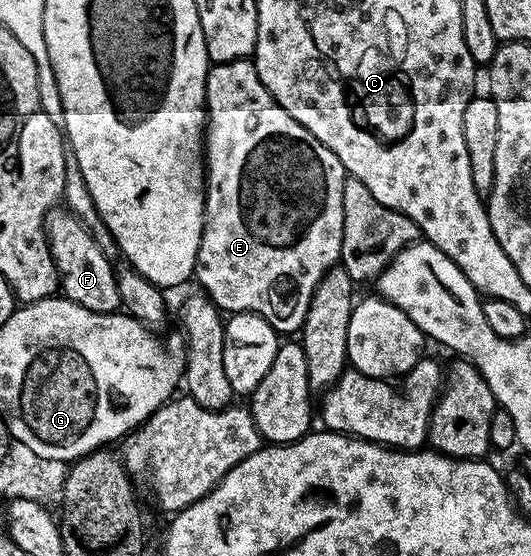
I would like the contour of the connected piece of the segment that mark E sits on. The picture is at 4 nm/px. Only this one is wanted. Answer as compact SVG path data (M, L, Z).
M242 58L232 62L216 62L207 71L207 124L205 127L205 216L201 244L195 257L194 281L199 281L202 293L206 294L220 311L228 315L256 314L261 316L273 327L280 336L295 336L302 331L303 321L309 312L309 300L313 300L313 292L323 277L331 271L332 266L339 262L341 256L341 228L343 213L341 212L341 188L345 188L345 173L341 160L313 132L309 132L285 112L275 100L274 93L268 90L263 79L257 76L254 61Z

